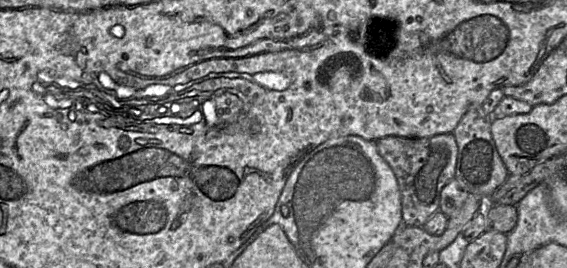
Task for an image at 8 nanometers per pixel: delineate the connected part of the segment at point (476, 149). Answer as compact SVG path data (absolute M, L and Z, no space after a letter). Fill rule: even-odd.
M471 105L453 132L458 146L455 179L469 193L480 197L491 197L510 175L491 134L492 119L484 113L481 105Z

